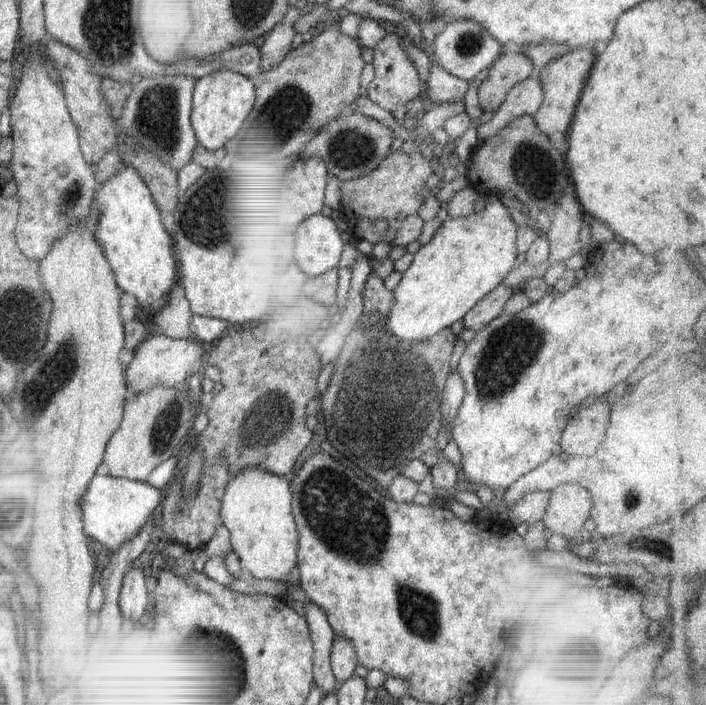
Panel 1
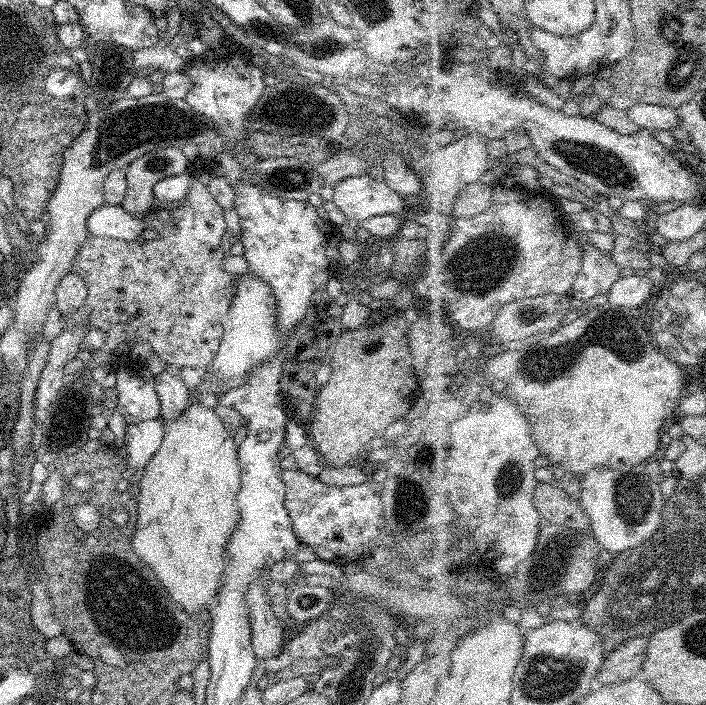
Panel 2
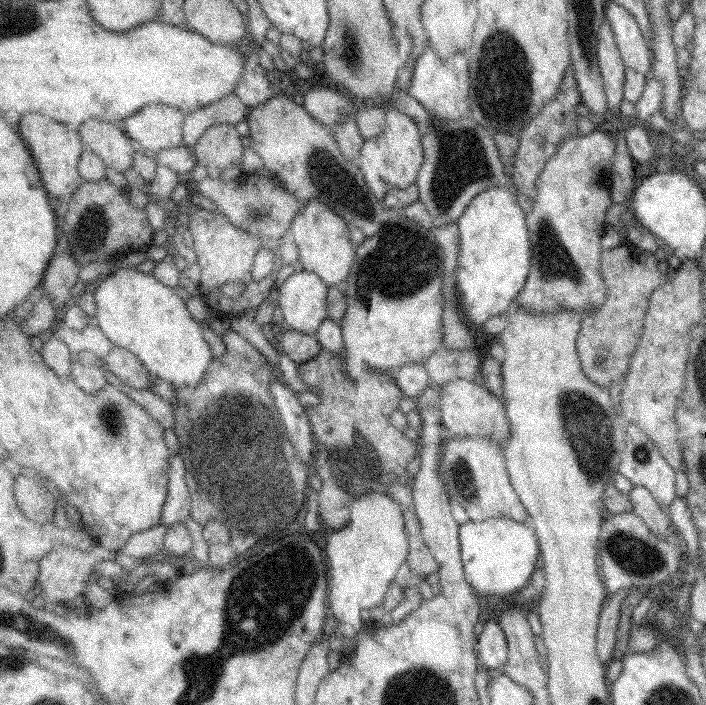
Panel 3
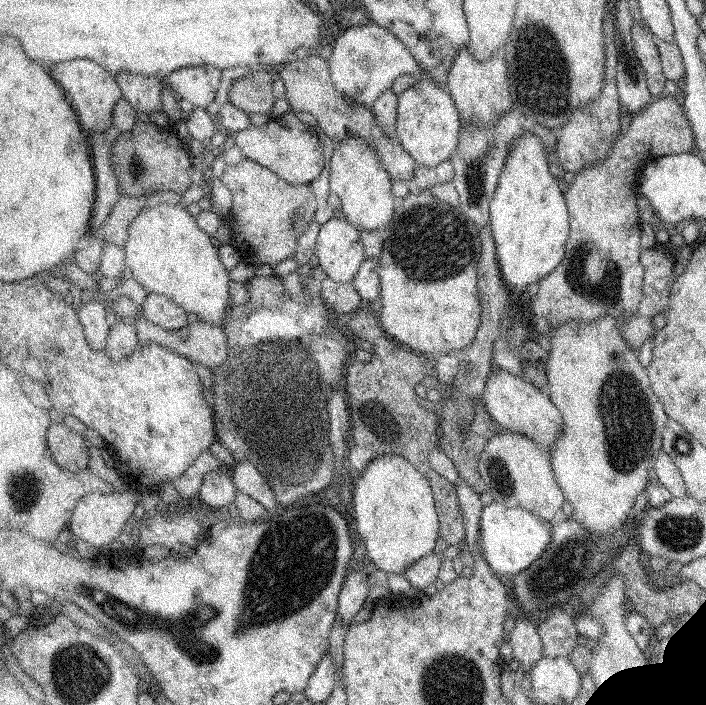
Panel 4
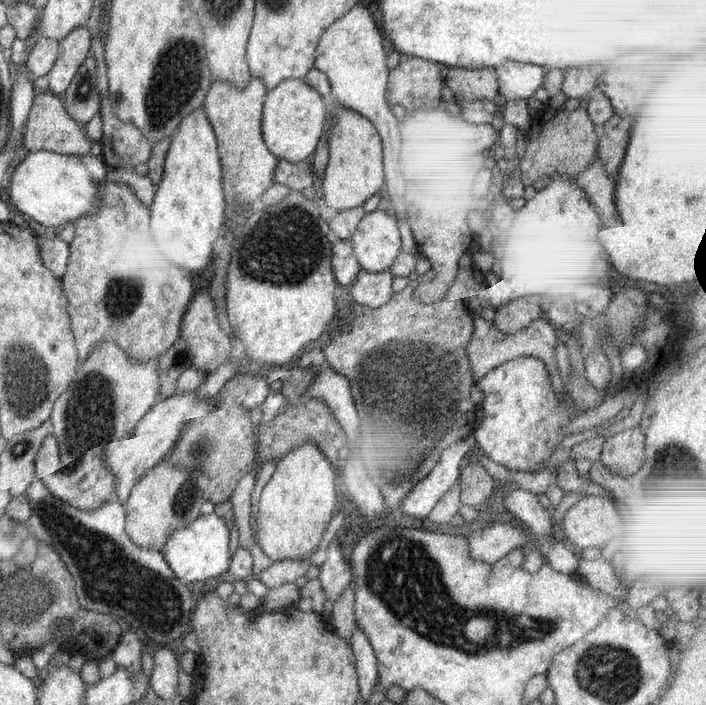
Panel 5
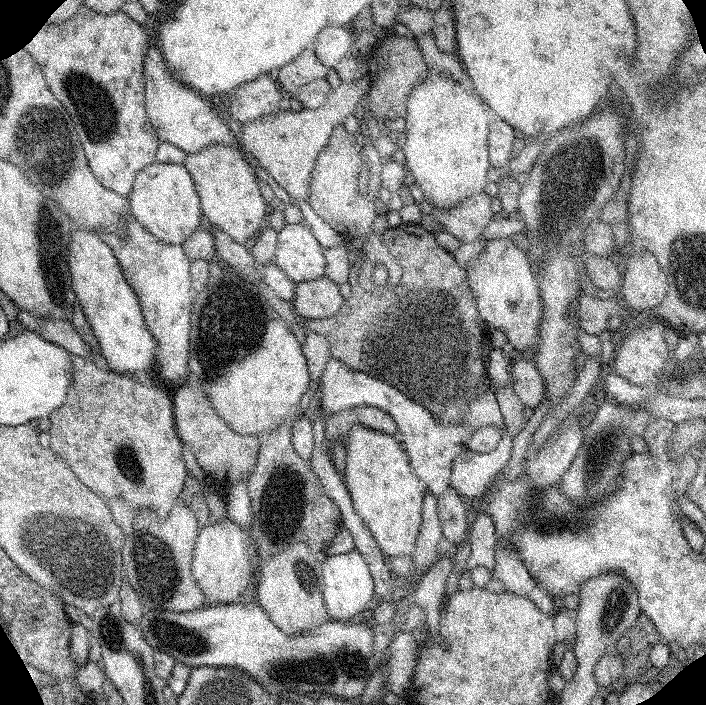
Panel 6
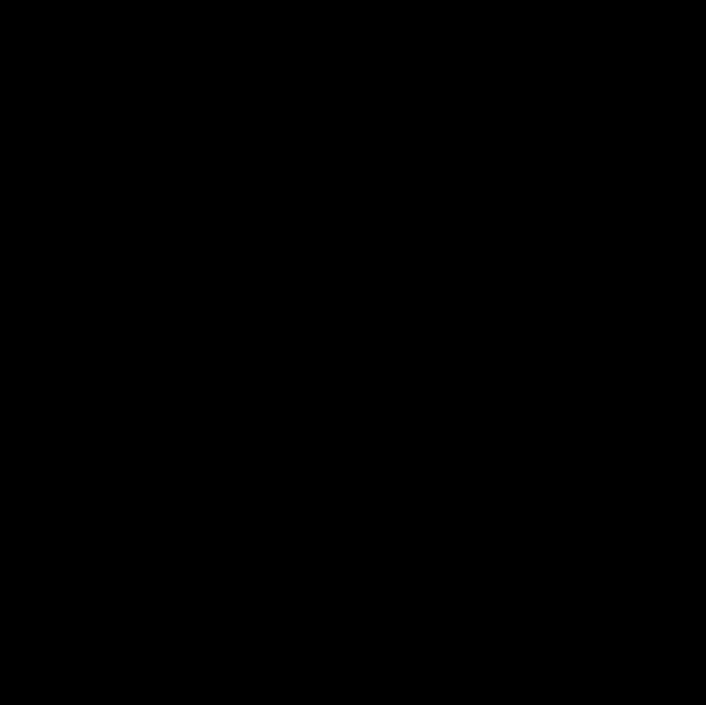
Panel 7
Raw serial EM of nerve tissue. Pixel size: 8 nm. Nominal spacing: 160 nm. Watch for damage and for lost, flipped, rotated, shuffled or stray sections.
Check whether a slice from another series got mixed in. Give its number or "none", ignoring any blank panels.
2

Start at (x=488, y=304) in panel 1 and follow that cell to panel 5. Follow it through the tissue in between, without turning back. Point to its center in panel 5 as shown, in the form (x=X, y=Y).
(x=517, y=314)

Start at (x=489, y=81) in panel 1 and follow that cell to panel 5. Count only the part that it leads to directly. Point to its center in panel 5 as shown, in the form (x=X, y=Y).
(x=577, y=82)

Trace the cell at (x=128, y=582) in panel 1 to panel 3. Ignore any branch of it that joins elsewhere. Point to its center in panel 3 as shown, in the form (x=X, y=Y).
(x=493, y=646)

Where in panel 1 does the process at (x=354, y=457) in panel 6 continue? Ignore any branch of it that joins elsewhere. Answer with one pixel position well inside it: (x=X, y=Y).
(x=254, y=507)

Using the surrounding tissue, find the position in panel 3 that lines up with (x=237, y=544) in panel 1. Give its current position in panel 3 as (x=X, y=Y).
(x=388, y=583)

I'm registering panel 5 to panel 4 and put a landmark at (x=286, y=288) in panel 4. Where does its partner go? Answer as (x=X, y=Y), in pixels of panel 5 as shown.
(x=433, y=283)

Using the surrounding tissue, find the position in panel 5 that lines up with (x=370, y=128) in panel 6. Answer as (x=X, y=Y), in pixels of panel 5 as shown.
(x=500, y=167)

